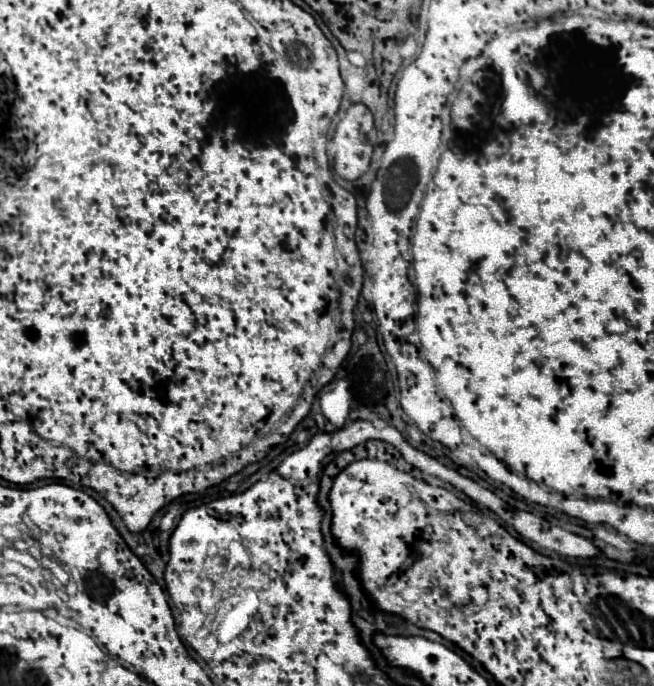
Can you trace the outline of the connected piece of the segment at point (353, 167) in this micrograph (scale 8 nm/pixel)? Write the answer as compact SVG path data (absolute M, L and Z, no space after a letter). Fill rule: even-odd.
M352 104L344 118L336 126L334 134L334 170L340 178L356 180L360 178L372 156L372 144L368 142L368 132L374 126L374 118L364 104Z

